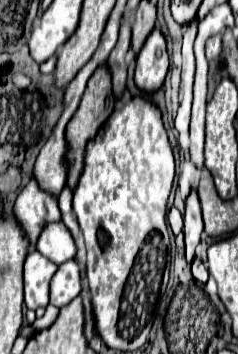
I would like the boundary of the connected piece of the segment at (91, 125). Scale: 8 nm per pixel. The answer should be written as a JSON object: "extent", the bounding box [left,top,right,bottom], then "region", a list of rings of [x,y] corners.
{"extent":[66,64,114,188],"region":[[[108,64],[104,66],[98,66],[96,72],[92,74],[92,78],[88,80],[88,86],[86,86],[86,92],[82,96],[82,102],[72,118],[72,122],[68,124],[66,128],[66,140],[68,140],[68,162],[70,162],[70,168],[68,168],[68,186],[74,188],[78,178],[80,178],[80,170],[84,166],[84,148],[86,148],[86,142],[92,140],[98,132],[98,128],[108,120],[108,116],[112,114],[114,110],[114,94],[112,94],[112,76],[110,76],[110,68]]]}

